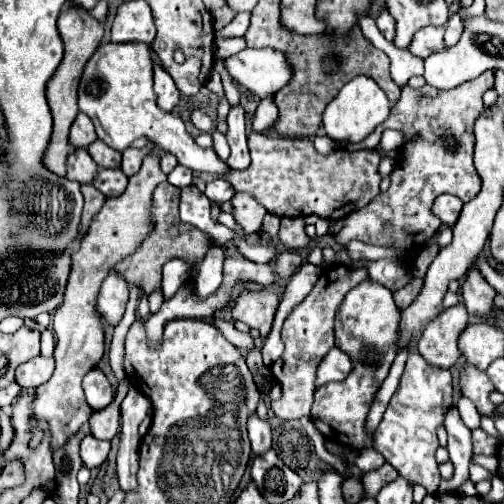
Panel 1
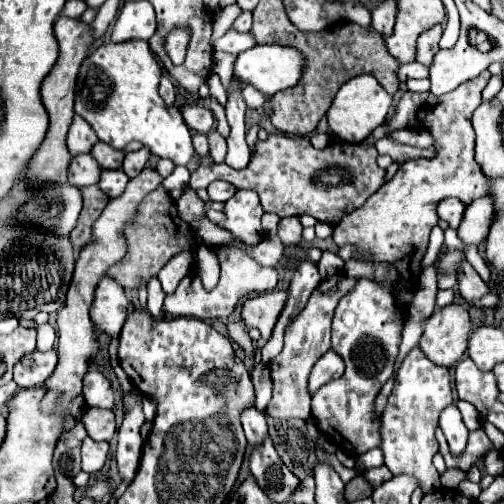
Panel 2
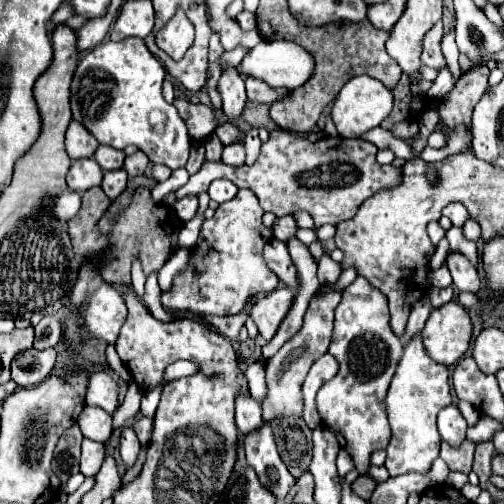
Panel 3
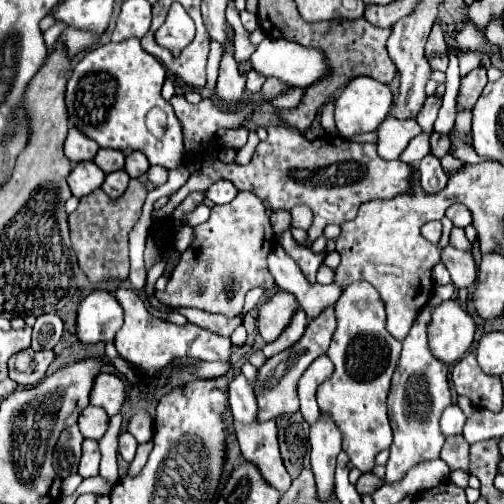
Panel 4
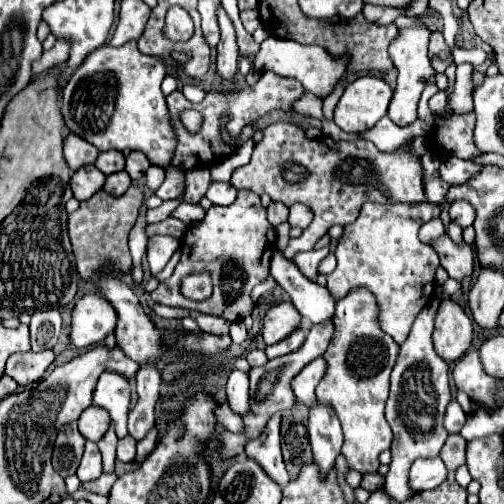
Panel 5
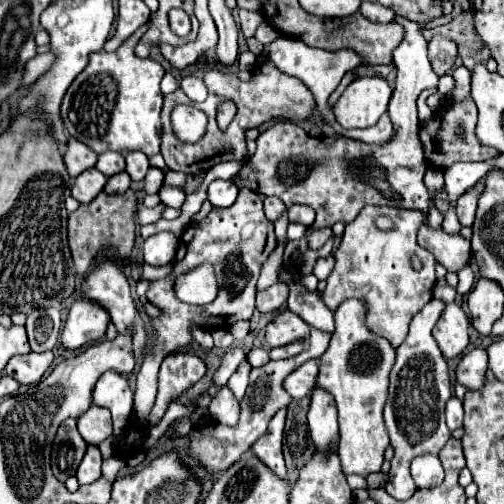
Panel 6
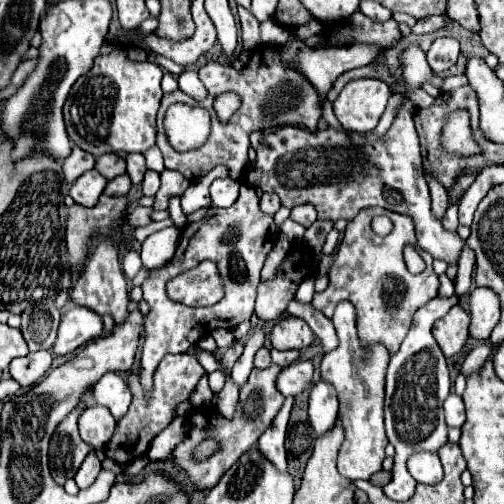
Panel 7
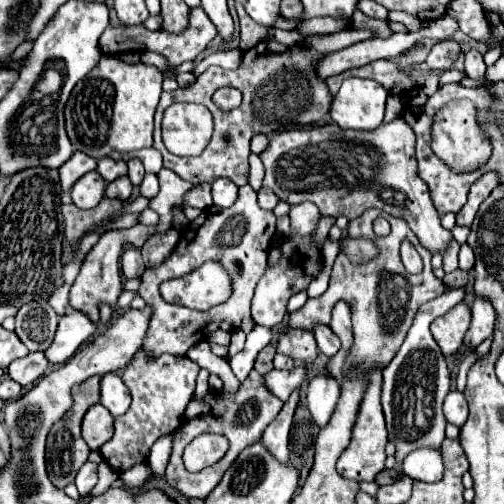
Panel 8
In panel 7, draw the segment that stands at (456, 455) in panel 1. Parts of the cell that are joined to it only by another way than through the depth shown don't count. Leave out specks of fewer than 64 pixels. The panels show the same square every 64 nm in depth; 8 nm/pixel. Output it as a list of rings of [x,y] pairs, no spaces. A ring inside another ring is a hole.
[[[450,392],[450,396],[444,402],[444,414],[446,414],[446,424],[460,428],[466,420],[466,412],[464,412],[464,402],[462,396],[458,396],[456,392]]]

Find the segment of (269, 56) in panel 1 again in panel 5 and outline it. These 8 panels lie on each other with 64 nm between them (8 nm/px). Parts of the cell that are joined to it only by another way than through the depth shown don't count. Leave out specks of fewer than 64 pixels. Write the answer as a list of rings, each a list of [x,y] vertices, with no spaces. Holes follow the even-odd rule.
[[[272,36],[272,38],[262,42],[260,52],[254,56],[254,66],[260,72],[262,70],[274,70],[280,76],[296,78],[298,82],[302,82],[302,86],[308,92],[312,92],[314,96],[324,100],[334,90],[338,80],[344,76],[344,68],[348,66],[348,60],[336,60],[336,56],[328,54],[320,46],[304,46],[304,44],[294,42],[294,40],[284,40],[284,38]]]

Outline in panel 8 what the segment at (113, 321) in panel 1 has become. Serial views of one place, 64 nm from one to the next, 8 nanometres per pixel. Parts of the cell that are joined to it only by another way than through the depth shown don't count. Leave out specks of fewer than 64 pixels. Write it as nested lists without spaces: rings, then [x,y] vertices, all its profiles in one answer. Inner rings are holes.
[[[72,310],[70,314],[60,316],[58,330],[54,336],[52,346],[44,352],[50,366],[64,364],[74,356],[74,352],[96,332],[96,324],[88,320],[86,314]]]

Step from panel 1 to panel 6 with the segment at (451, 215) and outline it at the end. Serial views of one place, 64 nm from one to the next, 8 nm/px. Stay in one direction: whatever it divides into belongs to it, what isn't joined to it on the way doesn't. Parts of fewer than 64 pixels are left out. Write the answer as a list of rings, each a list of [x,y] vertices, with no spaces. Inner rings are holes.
[[[468,190],[456,206],[456,214],[462,226],[472,226],[474,222],[474,214],[476,214],[476,204],[478,204],[478,192],[476,190]]]

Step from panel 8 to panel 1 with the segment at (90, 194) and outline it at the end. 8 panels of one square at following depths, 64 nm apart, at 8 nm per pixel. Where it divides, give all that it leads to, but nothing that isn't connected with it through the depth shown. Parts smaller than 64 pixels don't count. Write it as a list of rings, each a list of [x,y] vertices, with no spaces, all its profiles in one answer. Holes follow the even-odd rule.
[[[82,148],[82,150],[72,150],[68,156],[68,180],[80,182],[80,184],[90,184],[98,174],[98,164],[92,160],[92,156]]]

